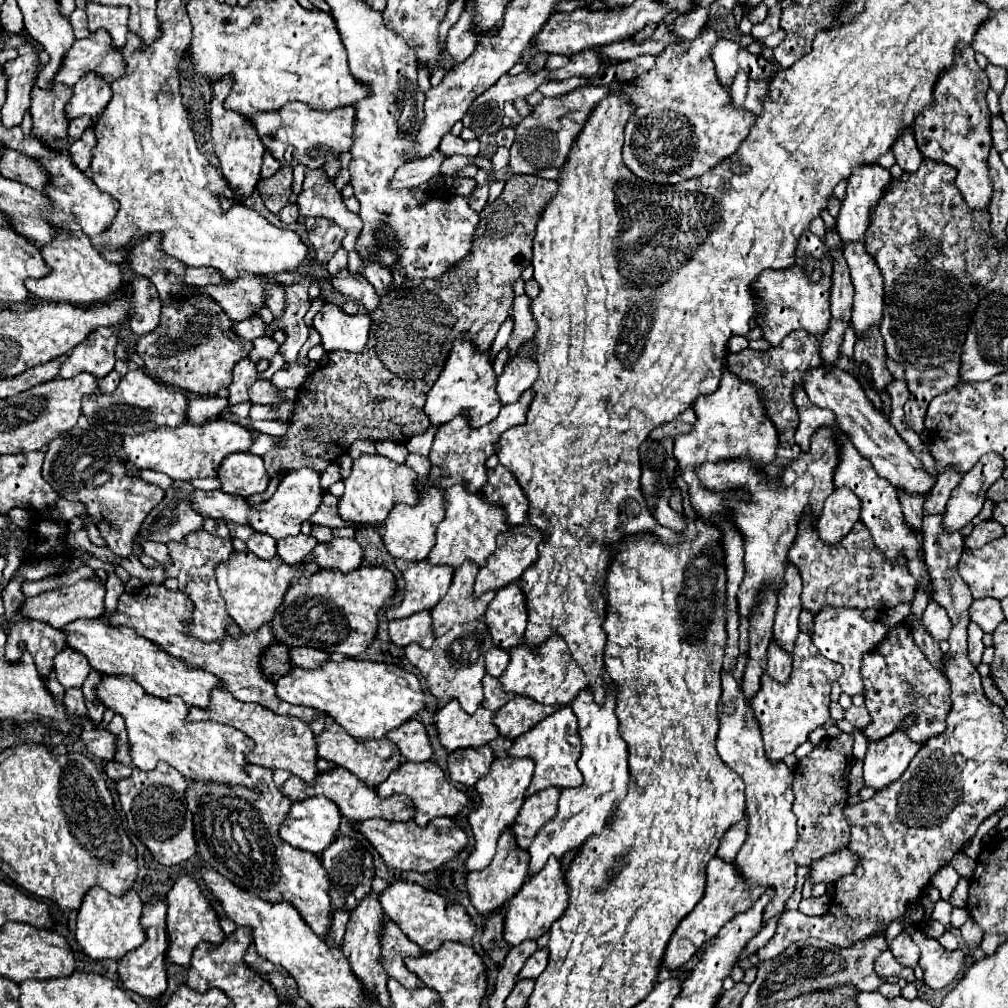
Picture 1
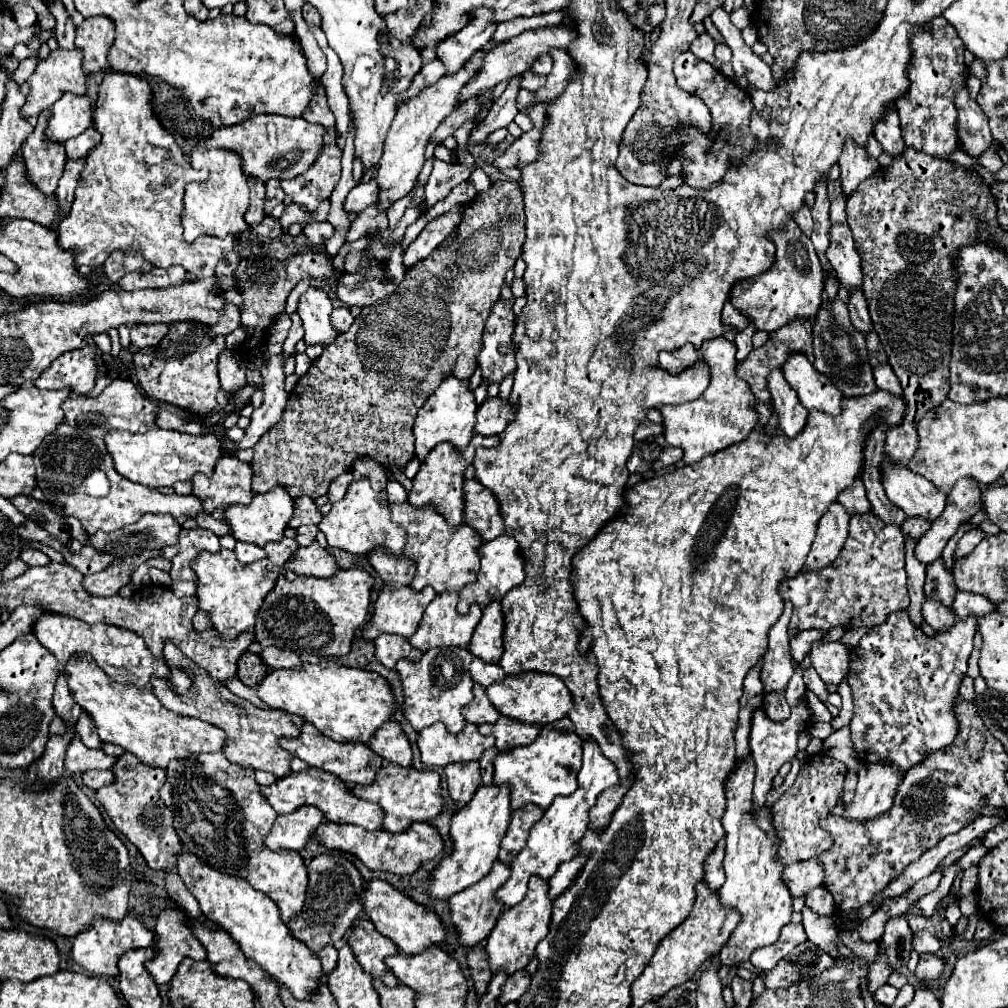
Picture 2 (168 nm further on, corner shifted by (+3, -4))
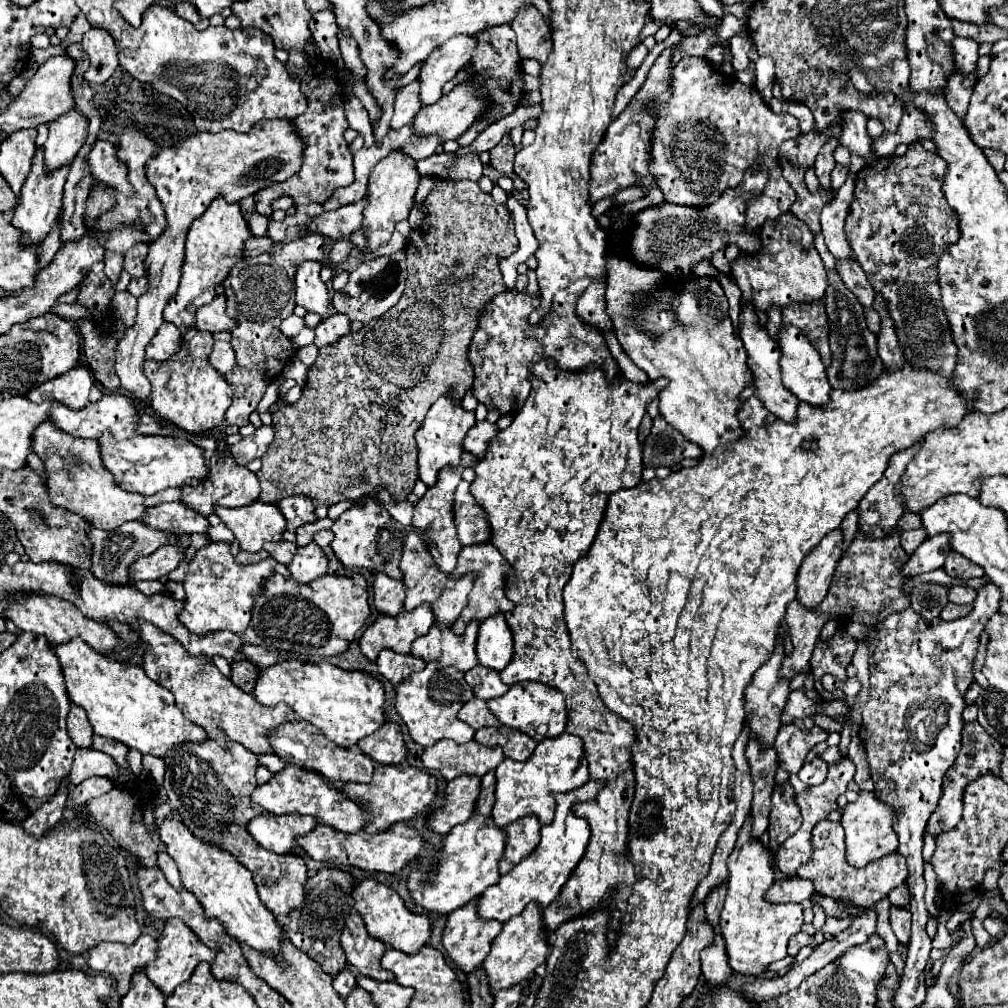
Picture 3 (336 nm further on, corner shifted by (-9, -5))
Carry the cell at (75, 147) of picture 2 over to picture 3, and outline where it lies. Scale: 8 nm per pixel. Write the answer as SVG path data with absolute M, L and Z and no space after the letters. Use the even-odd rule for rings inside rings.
M96 141L90 155L90 169L94 173L96 181L106 183L108 187L112 187L114 191L122 193L122 195L132 195L134 189L128 183L128 167L118 159L116 155L116 147L108 141Z

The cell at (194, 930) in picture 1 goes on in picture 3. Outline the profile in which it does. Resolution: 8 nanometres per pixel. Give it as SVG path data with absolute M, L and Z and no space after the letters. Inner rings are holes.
M170 919L166 921L166 927L158 939L158 951L156 951L156 959L146 965L144 973L146 977L164 993L164 995L170 995L180 983L184 983L186 979L190 979L194 967L198 963L214 963L214 951L210 947L206 947L188 927L182 919Z

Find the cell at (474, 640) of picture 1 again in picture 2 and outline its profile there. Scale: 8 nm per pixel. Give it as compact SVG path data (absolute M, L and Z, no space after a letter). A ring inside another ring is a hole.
M430 648L418 662L406 658L398 660L396 670L400 672L406 694L404 714L416 730L422 730L434 722L444 722L446 728L456 734L466 726L462 708L474 700L474 680L470 676L472 660L474 656L468 648Z

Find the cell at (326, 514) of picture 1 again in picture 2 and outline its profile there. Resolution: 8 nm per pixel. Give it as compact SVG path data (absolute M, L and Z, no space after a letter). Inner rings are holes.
M300 496L300 498L296 498L296 512L290 520L290 526L298 528L300 524L320 524L322 518L324 516L312 498Z

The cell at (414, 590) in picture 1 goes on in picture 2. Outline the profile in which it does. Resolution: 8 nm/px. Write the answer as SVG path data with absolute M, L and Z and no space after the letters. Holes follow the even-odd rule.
M384 586L376 606L374 616L364 626L362 636L368 640L374 640L376 636L388 632L388 634L400 634L400 636L412 636L422 620L422 614L426 606L436 598L432 586L426 586L424 590L416 592L412 586Z

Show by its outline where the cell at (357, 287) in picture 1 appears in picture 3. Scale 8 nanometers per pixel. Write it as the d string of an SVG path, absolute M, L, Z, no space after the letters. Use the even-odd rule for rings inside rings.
M306 233L288 243L274 243L268 251L256 257L244 257L234 265L224 279L226 315L238 321L238 327L230 331L230 345L236 353L236 367L224 375L226 383L234 391L234 399L224 419L228 425L246 425L250 413L256 409L266 393L266 387L280 377L282 369L296 355L292 337L280 331L282 319L292 315L294 309L294 269L302 261L322 261L322 237Z

